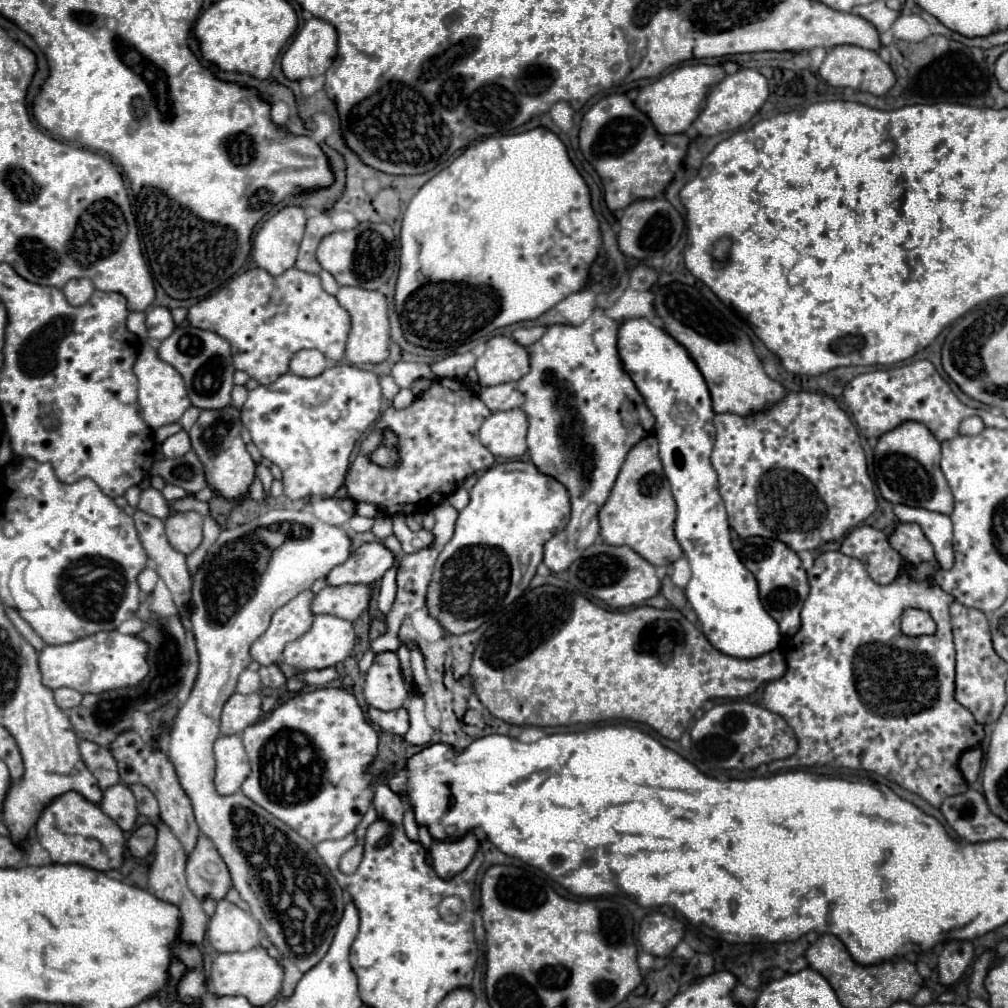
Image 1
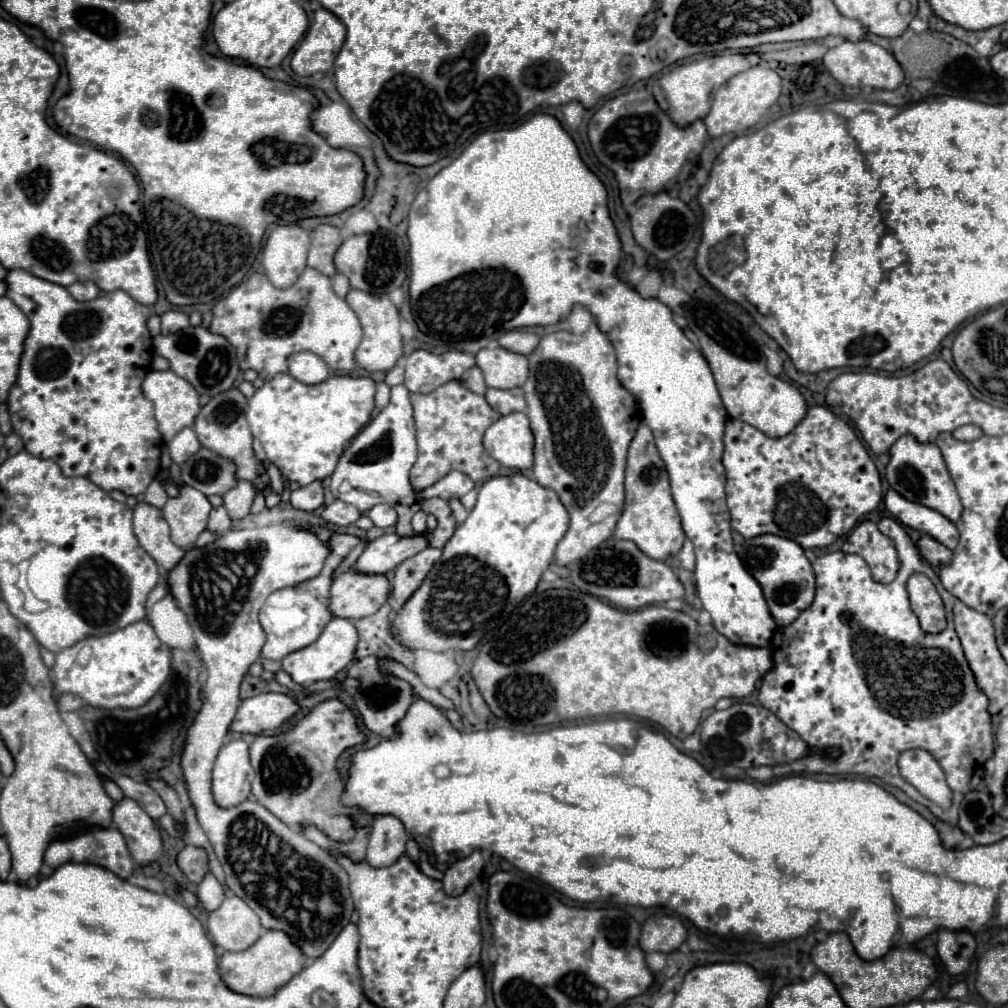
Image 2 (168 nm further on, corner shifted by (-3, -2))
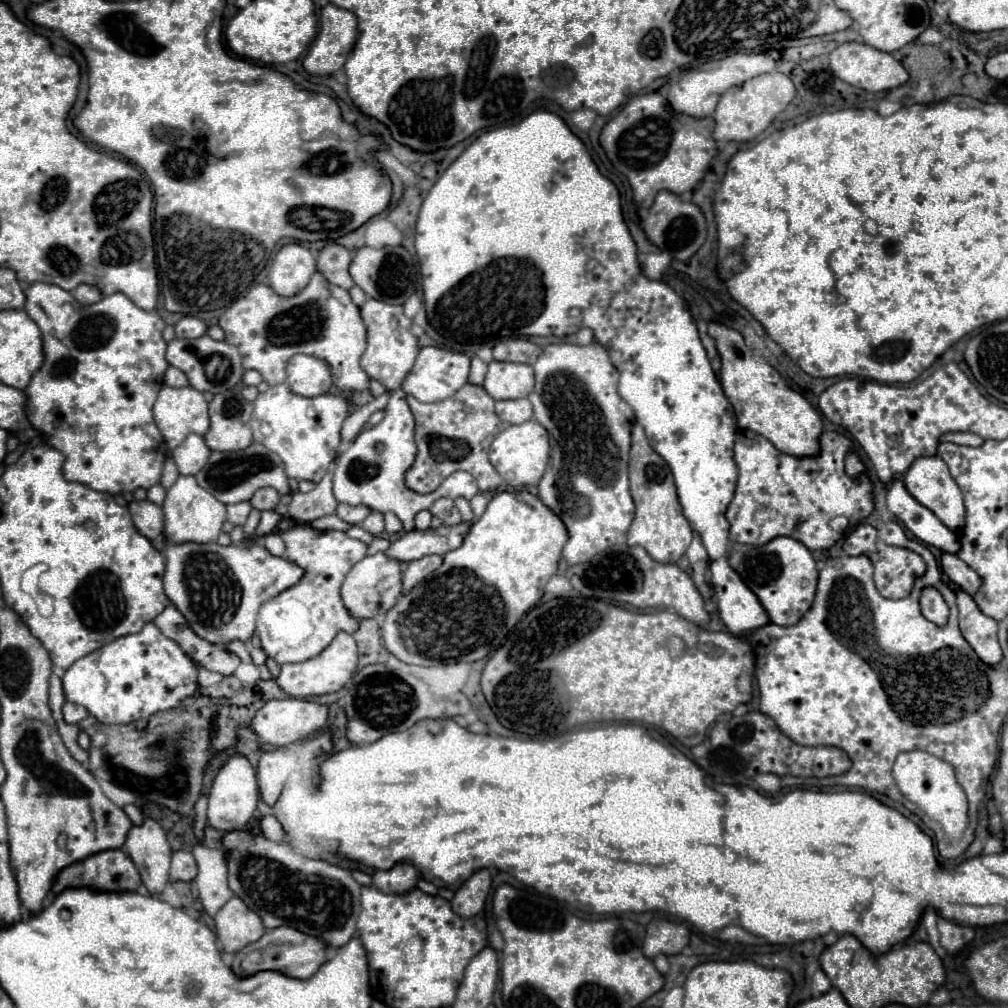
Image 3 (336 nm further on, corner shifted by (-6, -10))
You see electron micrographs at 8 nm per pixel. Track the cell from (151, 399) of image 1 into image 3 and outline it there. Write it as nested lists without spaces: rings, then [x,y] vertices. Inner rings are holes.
[[[162,387],[154,403],[154,421],[168,449],[176,449],[190,433],[204,435],[210,429],[208,403],[194,387]]]

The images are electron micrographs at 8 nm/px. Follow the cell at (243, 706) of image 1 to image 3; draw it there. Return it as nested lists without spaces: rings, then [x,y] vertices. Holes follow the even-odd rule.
[[[272,699],[264,703],[264,707],[256,713],[252,719],[254,733],[262,743],[270,743],[276,747],[284,747],[290,743],[296,743],[300,739],[306,739],[308,735],[324,729],[328,725],[328,705],[320,705],[308,699]]]

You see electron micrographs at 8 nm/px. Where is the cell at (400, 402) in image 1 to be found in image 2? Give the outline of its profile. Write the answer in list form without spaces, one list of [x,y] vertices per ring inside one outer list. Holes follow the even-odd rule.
[[[405,385],[391,387],[391,401],[389,405],[371,419],[371,423],[351,441],[351,445],[341,455],[341,461],[337,463],[337,469],[329,477],[329,489],[335,495],[335,499],[341,499],[345,503],[355,505],[361,513],[367,513],[371,507],[379,503],[393,505],[399,513],[397,521],[397,535],[407,537],[413,535],[411,529],[411,515],[421,509],[421,501],[429,497],[441,497],[441,499],[453,499],[463,497],[467,491],[475,487],[475,483],[465,477],[465,473],[453,471],[441,481],[433,484],[433,487],[413,493],[409,485],[409,471],[415,463],[415,425],[413,425],[413,411],[409,401],[409,391]]]

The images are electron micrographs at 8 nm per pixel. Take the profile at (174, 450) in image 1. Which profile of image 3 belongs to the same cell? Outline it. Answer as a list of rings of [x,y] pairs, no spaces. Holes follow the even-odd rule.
[[[188,435],[174,451],[172,451],[172,459],[178,465],[178,471],[182,475],[196,475],[210,457],[210,447],[206,445],[202,435]]]

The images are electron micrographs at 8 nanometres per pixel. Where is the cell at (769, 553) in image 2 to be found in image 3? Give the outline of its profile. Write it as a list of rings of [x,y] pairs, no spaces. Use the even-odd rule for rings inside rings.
[[[776,537],[764,547],[742,545],[744,555],[736,567],[742,581],[754,591],[766,609],[768,617],[776,625],[794,625],[810,609],[818,583],[818,569],[812,553],[806,545],[792,537]]]

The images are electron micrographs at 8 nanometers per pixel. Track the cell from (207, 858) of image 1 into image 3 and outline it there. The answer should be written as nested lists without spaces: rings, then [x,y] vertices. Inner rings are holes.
[[[176,851],[172,855],[172,867],[170,867],[172,881],[192,881],[196,873],[198,873],[198,867],[190,851]]]

